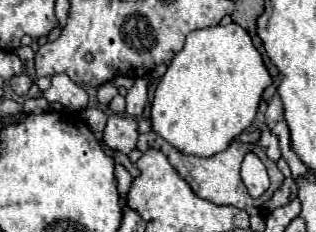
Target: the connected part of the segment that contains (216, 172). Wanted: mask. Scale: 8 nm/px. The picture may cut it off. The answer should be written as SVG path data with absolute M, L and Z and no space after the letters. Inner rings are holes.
M149 131L149 133L145 133L145 135L139 135L137 149L139 149L141 153L145 153L147 149L159 149L163 155L167 155L169 163L177 169L177 173L191 185L191 189L193 189L195 195L199 195L199 197L203 197L203 199L207 199L207 201L211 201L211 203L215 203L215 205L233 205L233 207L245 209L249 215L257 215L257 213L261 211L263 199L267 199L269 195L273 195L273 191L275 191L275 189L281 185L281 181L283 181L283 175L281 175L281 171L277 169L277 163L271 161L271 159L265 155L265 149L259 147L257 143L233 141L225 151L221 151L221 153L217 153L217 155L213 155L213 157L193 157L193 155L183 155L183 153L179 153L179 151L177 151L175 147L171 147L167 141L159 139L159 135L155 135L153 131ZM247 153L255 153L255 155L263 161L263 165L267 167L267 171L269 171L269 175L271 175L271 189L265 191L263 199L251 197L251 195L249 195L249 189L245 187L245 183L243 183L243 179L241 179L241 163L243 163L243 157L245 157Z

